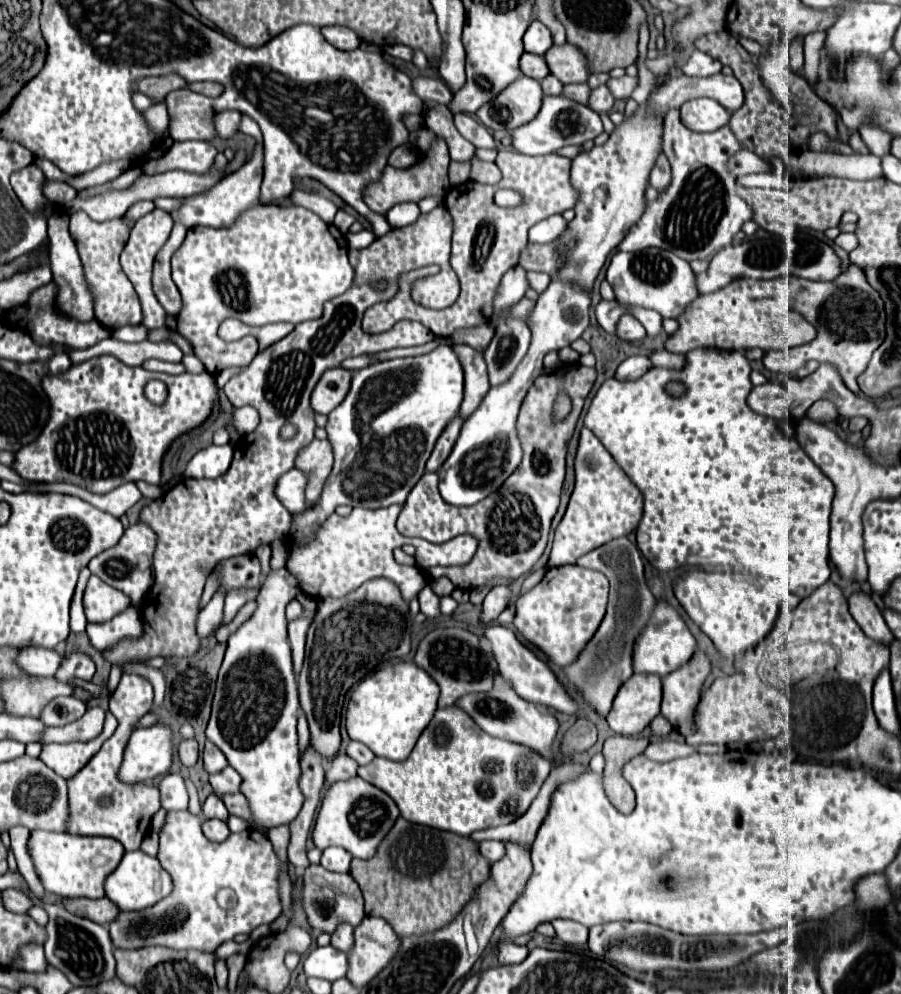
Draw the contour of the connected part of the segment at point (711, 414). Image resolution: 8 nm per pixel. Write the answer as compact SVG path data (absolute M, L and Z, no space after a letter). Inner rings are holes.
M697 348L685 354L685 366L683 368L651 368L641 380L635 382L619 382L615 378L605 380L603 386L597 390L589 412L585 416L585 426L605 444L605 448L611 452L611 456L619 462L619 466L625 470L625 474L631 478L635 486L641 488L643 498L645 498L645 508L643 508L643 518L637 528L637 546L641 554L647 558L647 562L657 568L659 572L669 572L679 566L723 566L731 568L733 572L741 574L755 574L763 578L779 578L785 582L793 594L789 596L779 595L779 610L784 610L784 623L792 623L792 614L795 607L807 596L811 596L819 586L823 586L829 580L831 574L829 562L829 534L830 534L830 514L833 501L833 482L813 464L813 460L803 452L799 446L797 438L791 434L785 434L781 428L781 422L775 418L761 416L753 412L747 406L747 396L753 388L751 380L751 366L745 358L743 352L735 350L717 350L717 348ZM671 380L679 380L687 386L685 396L681 398L671 398L665 392L665 384Z

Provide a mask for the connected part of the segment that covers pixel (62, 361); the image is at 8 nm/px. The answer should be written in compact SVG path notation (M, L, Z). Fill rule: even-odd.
M59 352L59 354L55 354L55 356L47 362L47 368L49 368L49 372L51 372L53 376L59 376L59 374L63 374L63 372L67 372L67 370L71 368L71 360L69 360L69 356L67 356L65 352Z

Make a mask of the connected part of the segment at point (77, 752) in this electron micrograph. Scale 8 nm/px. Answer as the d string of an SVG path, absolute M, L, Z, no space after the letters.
M107 712L103 732L89 742L69 742L69 744L45 744L41 760L63 778L73 778L101 748L103 742L112 736L117 728L117 718Z

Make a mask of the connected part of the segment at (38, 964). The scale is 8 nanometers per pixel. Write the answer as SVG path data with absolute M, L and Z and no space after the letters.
M31 948L27 954L25 954L25 970L27 972L45 972L47 968L47 960L45 960L45 954L41 948Z

